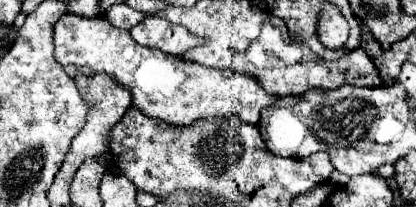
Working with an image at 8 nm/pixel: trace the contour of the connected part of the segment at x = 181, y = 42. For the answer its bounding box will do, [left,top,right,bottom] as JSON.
[130,16,200,54]

